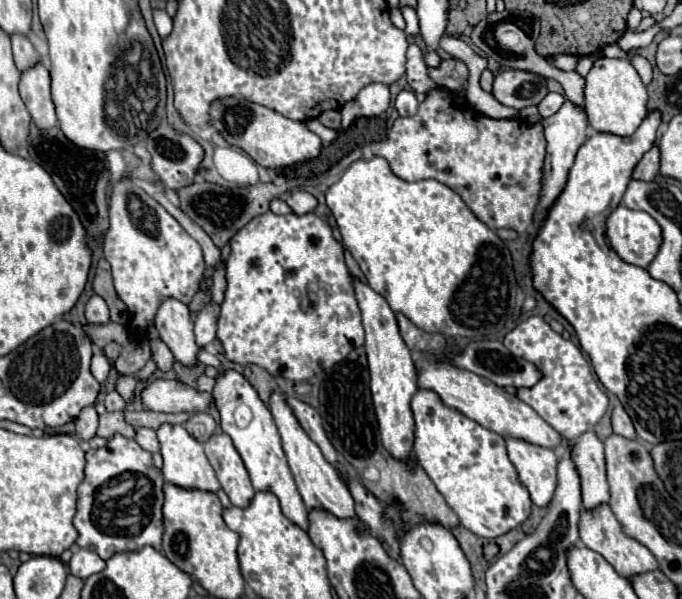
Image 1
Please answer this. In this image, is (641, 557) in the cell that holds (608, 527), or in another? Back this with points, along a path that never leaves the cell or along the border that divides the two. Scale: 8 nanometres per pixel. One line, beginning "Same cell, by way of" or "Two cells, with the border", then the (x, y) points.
Same cell, by way of (642, 556)

